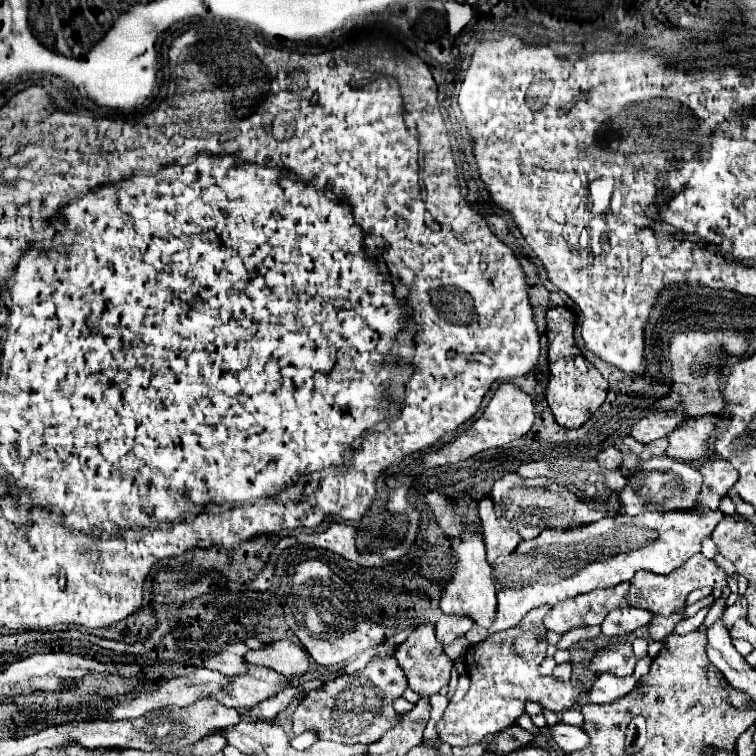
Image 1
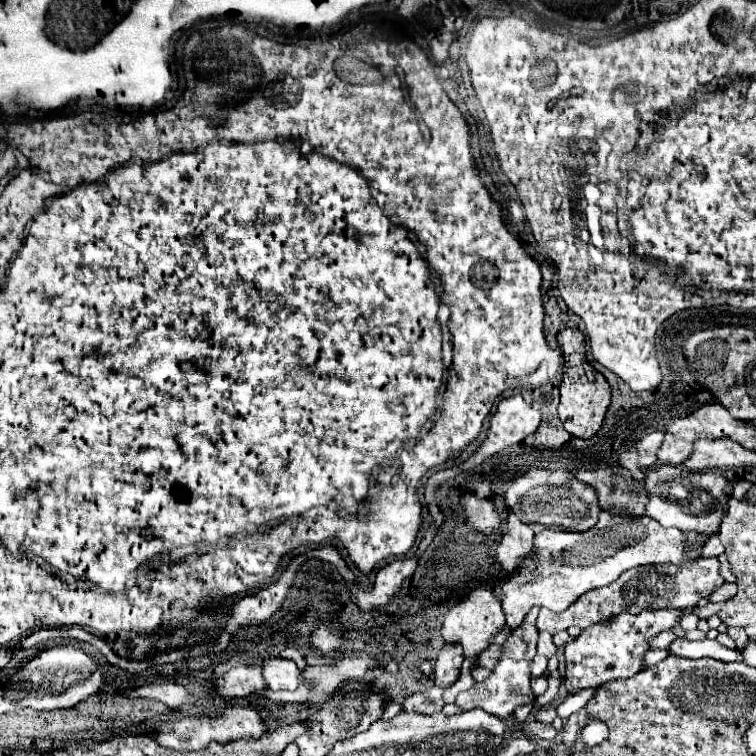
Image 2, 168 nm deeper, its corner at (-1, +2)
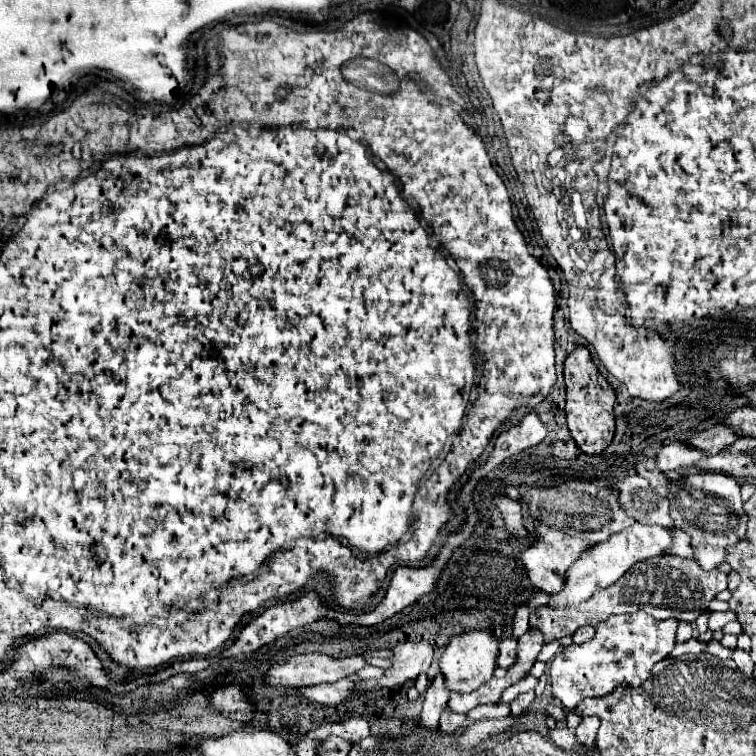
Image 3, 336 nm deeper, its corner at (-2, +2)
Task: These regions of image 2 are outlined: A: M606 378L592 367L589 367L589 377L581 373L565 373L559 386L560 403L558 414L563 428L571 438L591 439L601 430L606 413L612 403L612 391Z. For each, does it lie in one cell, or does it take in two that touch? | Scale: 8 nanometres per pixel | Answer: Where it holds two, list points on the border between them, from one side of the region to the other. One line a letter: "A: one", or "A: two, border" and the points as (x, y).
A: one

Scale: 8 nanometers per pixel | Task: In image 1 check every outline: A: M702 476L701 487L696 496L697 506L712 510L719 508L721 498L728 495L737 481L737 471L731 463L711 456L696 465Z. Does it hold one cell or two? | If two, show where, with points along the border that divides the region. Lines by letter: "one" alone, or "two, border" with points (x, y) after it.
A: one

